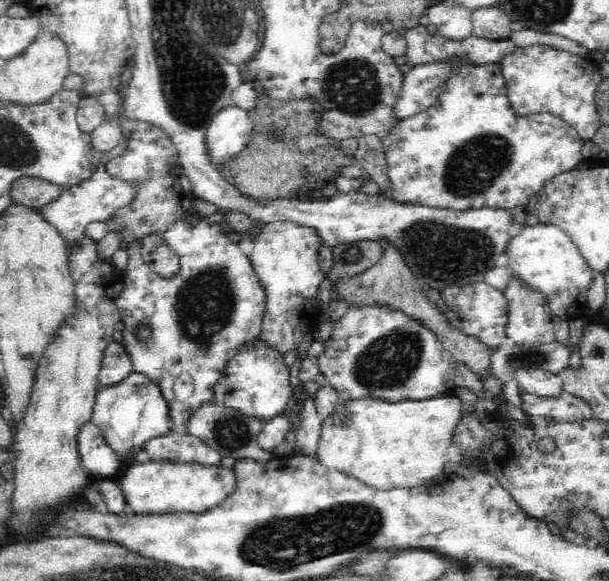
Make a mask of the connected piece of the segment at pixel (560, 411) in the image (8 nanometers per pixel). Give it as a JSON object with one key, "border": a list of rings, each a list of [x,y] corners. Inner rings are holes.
{"border":[[[520,389],[519,398],[521,410],[531,417],[551,416],[559,422],[571,422],[592,415],[585,400],[564,389],[553,395],[532,394]]]}

